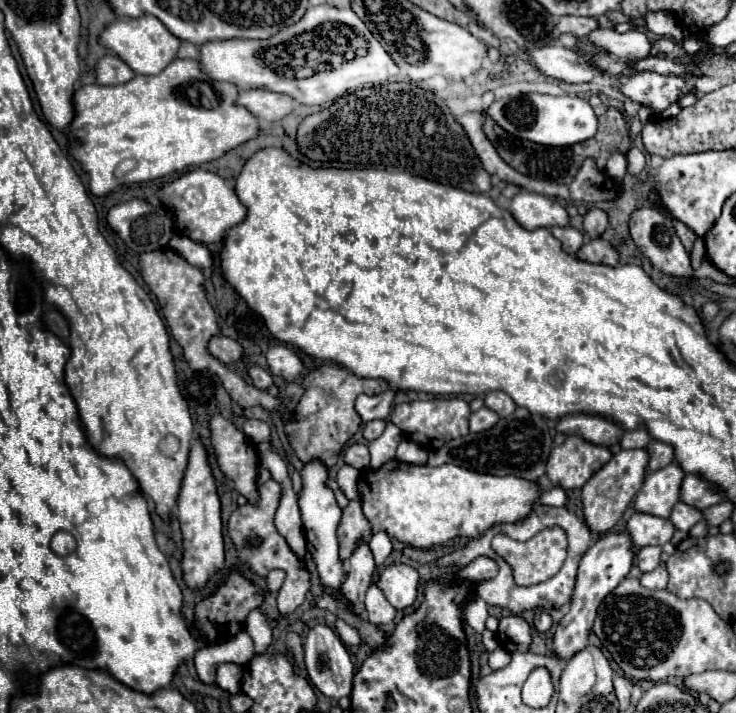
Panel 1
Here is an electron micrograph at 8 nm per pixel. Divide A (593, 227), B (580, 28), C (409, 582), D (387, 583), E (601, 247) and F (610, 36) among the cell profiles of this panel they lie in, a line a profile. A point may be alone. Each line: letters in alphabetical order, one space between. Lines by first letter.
A
B
C D
E
F

